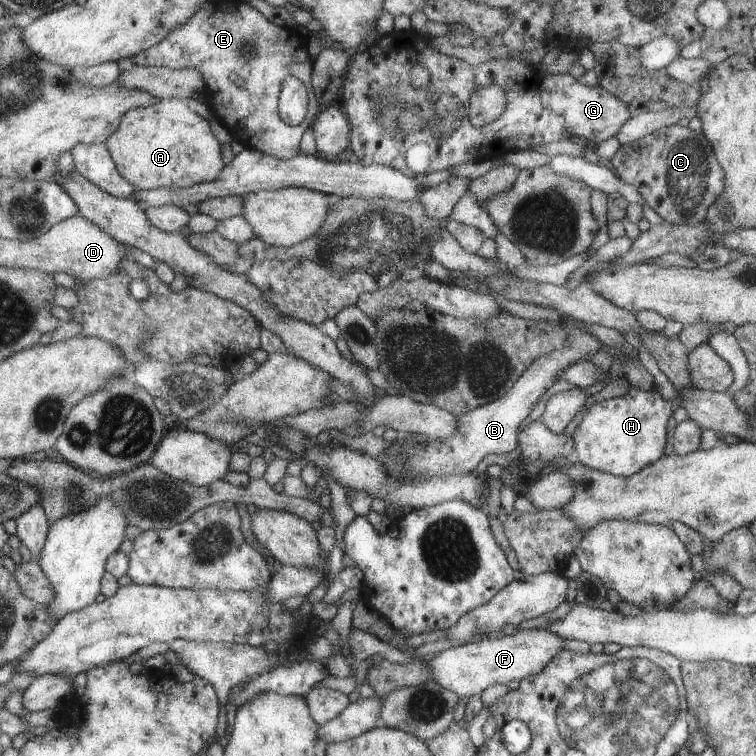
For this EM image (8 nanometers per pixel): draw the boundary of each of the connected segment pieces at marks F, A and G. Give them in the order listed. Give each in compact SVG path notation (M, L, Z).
M520 629L509 636L501 638L482 638L478 642L467 642L461 646L435 653L428 662L422 662L429 668L431 680L437 682L443 690L451 691L461 697L479 695L485 688L495 684L505 684L519 681L529 674L539 673L560 653L563 648L563 639L551 634L547 630Z
M159 98L155 104L151 104L150 106L143 106L143 108L136 107L135 109L131 109L119 122L118 130L115 130L114 134L111 134L104 143L107 151L110 152L111 159L114 160L118 174L121 175L126 182L129 182L135 189L149 191L157 188L170 188L172 185L174 185L176 188L199 185L199 182L214 181L214 179L218 177L218 174L224 168L223 162L221 162L221 152L219 152L219 142L217 142L217 138L211 134L211 128L209 128L207 120L199 118L197 114L193 114L193 112L187 108L187 104L185 104L185 102L185 99Z
M568 73L547 75L539 78L539 81L540 84L535 92L538 94L541 106L565 120L566 135L584 138L590 142L590 146L595 147L607 138L615 136L617 130L631 118L627 104L600 86L583 86Z

